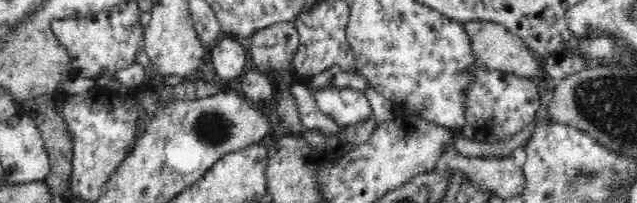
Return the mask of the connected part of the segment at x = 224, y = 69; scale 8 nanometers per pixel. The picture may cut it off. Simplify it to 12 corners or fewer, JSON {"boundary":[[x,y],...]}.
{"boundary":[[228,35],[211,50],[216,74],[238,78],[246,42]]}

